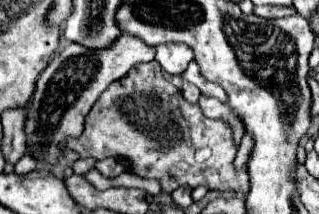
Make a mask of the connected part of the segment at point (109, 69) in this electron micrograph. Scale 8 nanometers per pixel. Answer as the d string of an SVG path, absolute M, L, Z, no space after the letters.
M122 33L122 37L118 37L110 49L102 49L102 53L68 43L62 53L58 53L40 73L36 93L26 109L26 153L30 153L36 161L58 165L62 157L62 145L68 137L78 137L84 131L84 119L100 93L110 83L124 77L136 63L152 61L154 53L154 47L146 45L138 37L132 37L130 33Z

